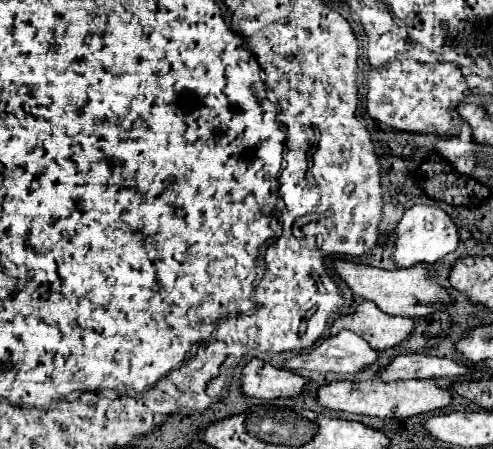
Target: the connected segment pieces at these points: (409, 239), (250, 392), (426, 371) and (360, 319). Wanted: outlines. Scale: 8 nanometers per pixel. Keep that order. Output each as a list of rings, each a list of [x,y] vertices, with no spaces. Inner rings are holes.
[[[414,205],[410,207],[396,227],[394,263],[398,267],[412,267],[422,263],[434,263],[458,245],[458,233],[452,219],[436,205]]]
[[[252,357],[242,369],[242,393],[246,397],[294,397],[302,391],[304,383],[304,377],[286,369],[278,369],[258,357]]]
[[[422,353],[394,355],[386,367],[378,369],[382,381],[396,379],[430,379],[430,377],[460,377],[468,369],[446,357],[432,357]]]
[[[364,301],[356,307],[354,313],[338,317],[330,333],[336,335],[342,329],[350,329],[358,333],[364,341],[370,343],[372,349],[384,349],[400,343],[414,329],[410,317],[392,317],[382,313],[372,301]]]

